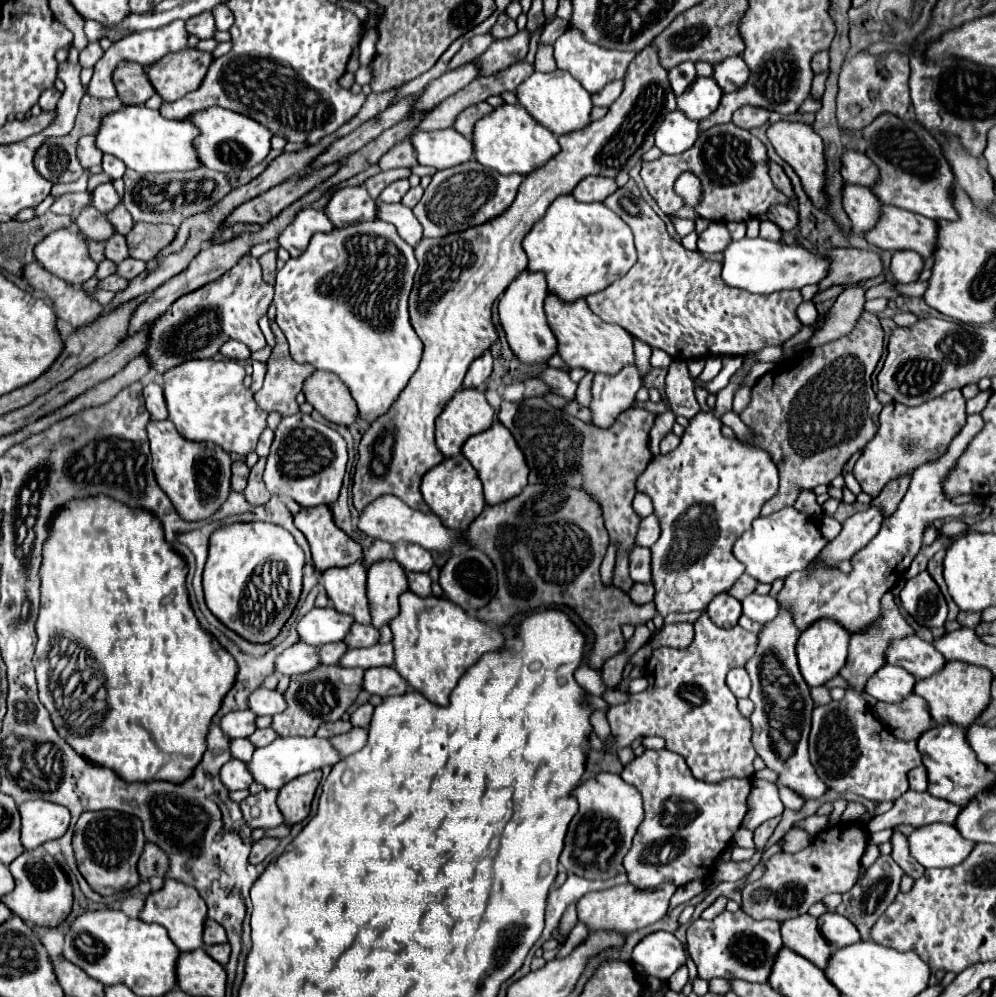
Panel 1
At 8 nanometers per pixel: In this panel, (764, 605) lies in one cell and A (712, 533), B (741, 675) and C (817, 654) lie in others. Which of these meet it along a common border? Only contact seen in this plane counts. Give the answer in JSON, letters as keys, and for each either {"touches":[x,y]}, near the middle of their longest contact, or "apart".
{"A":"apart","B":"apart","C":"apart"}

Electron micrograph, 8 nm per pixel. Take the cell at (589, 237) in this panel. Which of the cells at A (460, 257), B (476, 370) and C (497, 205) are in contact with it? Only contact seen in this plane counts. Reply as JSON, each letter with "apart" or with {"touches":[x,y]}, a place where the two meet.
{"A":{"touches":[533,224]},"B":"apart","C":"apart"}

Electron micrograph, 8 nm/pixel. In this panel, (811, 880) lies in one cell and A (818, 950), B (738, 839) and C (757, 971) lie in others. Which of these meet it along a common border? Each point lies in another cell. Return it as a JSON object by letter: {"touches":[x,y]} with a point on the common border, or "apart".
{"A":{"touches":[794,917]},"B":"apart","C":{"touches":[759,919]}}

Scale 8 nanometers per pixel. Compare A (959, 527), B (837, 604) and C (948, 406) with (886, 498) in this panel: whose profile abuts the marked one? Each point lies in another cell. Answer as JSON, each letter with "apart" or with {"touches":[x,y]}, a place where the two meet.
{"A":"apart","B":{"touches":[901,500]},"C":{"touches":[890,481]}}

